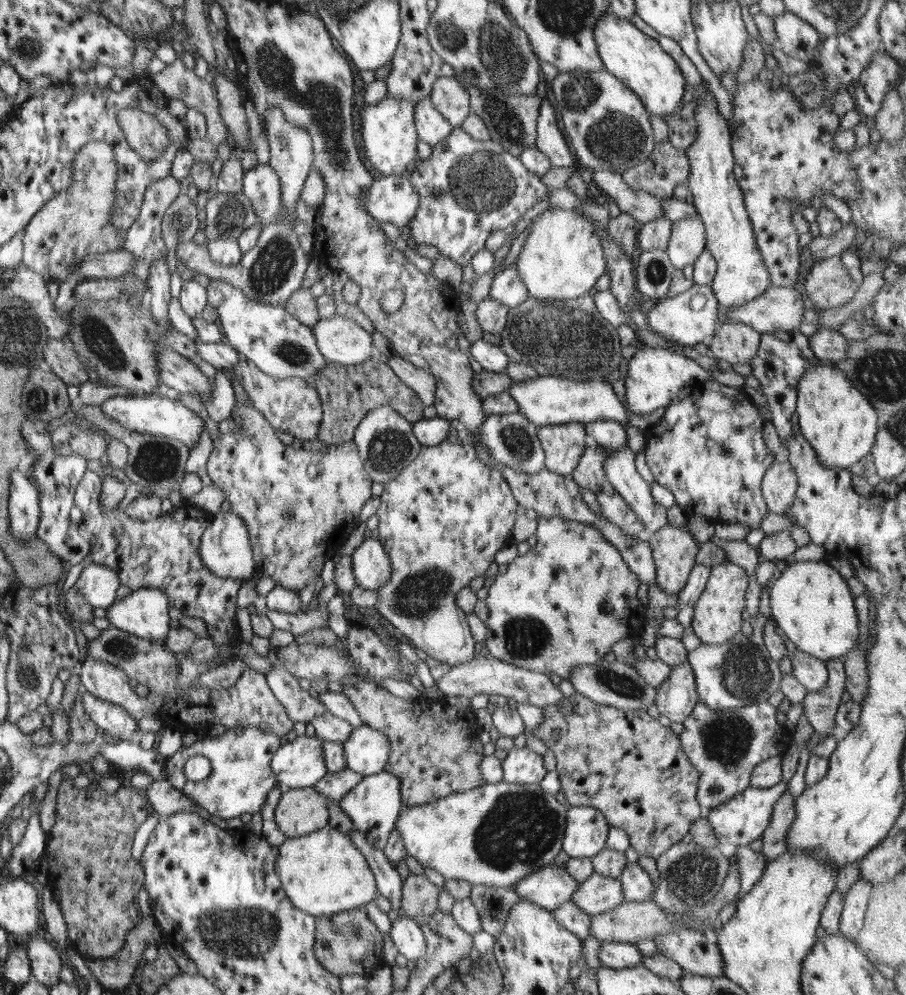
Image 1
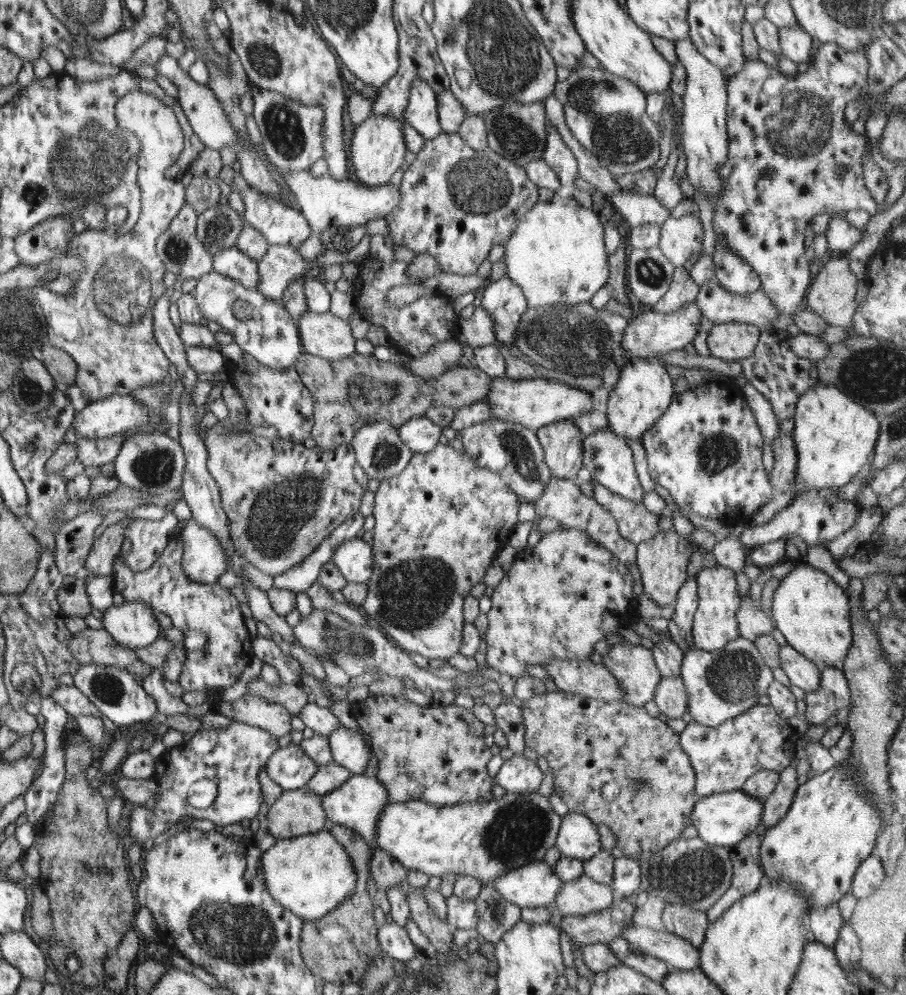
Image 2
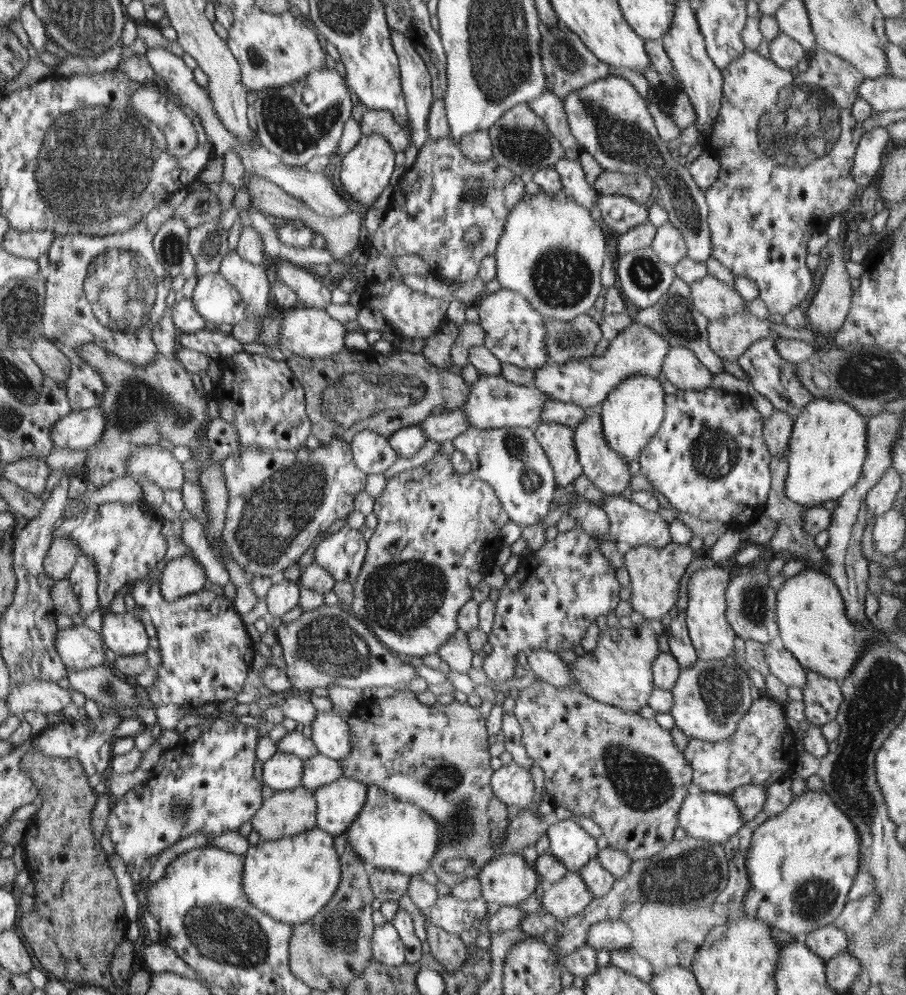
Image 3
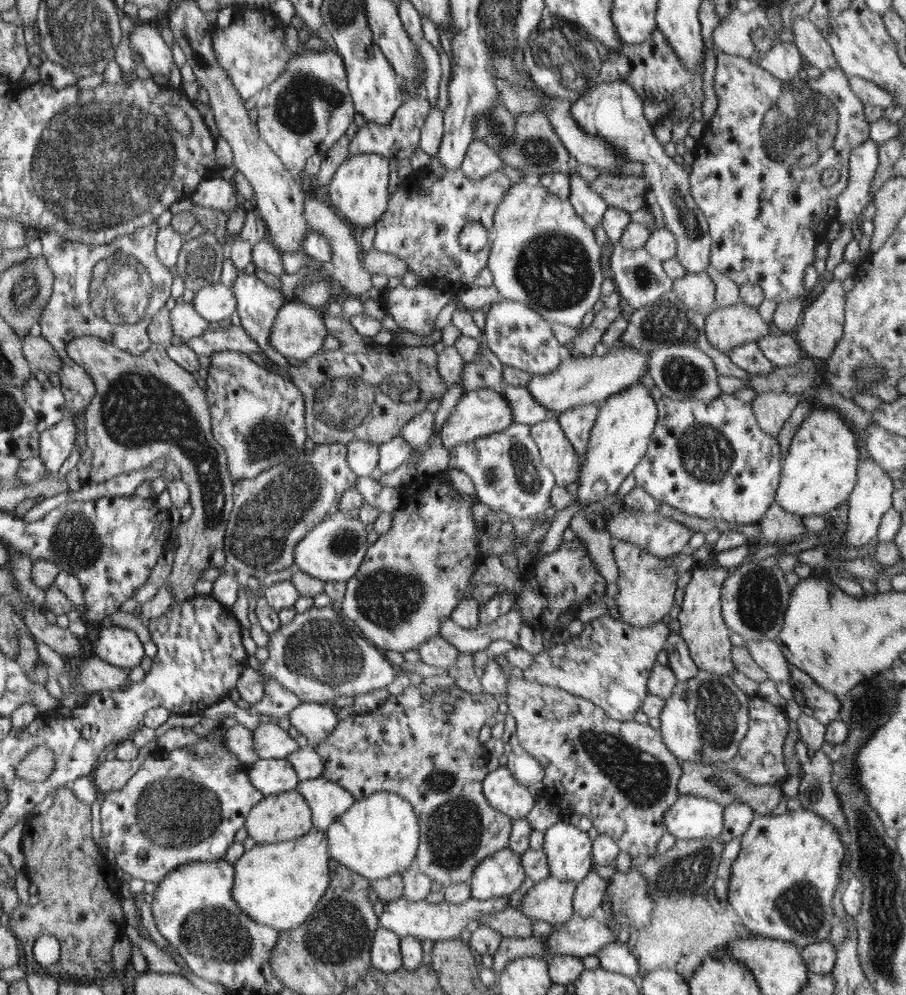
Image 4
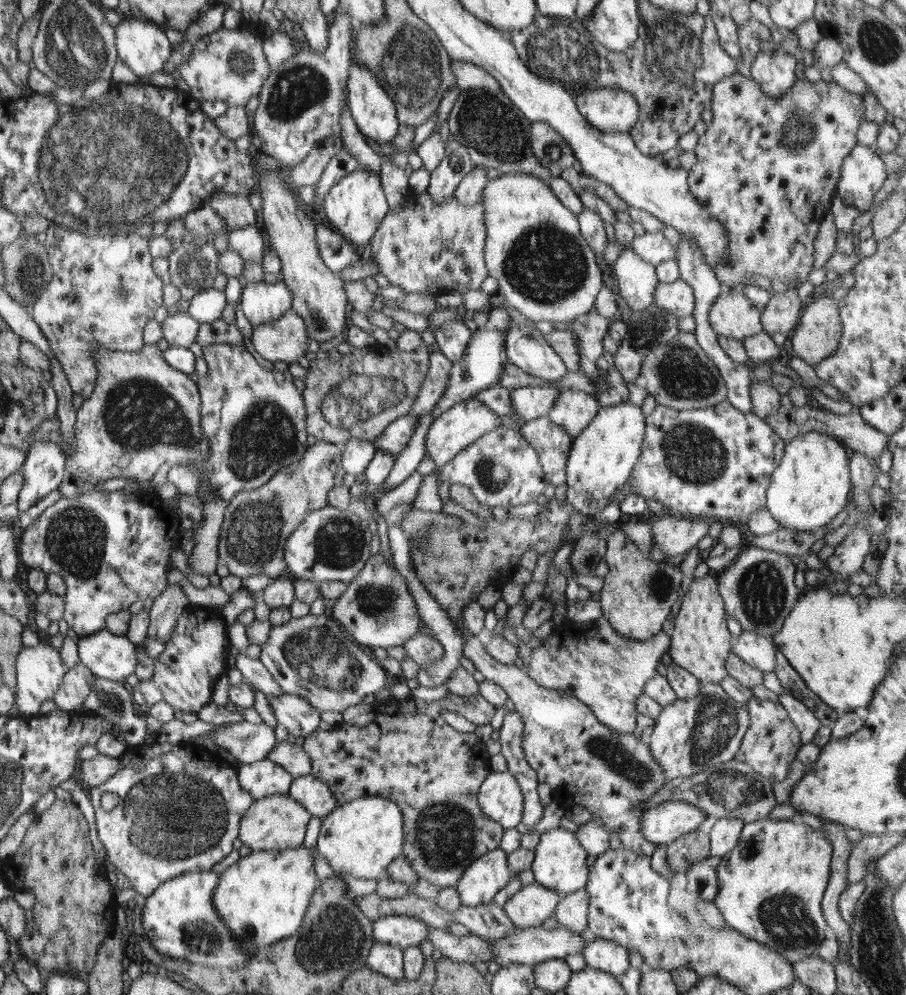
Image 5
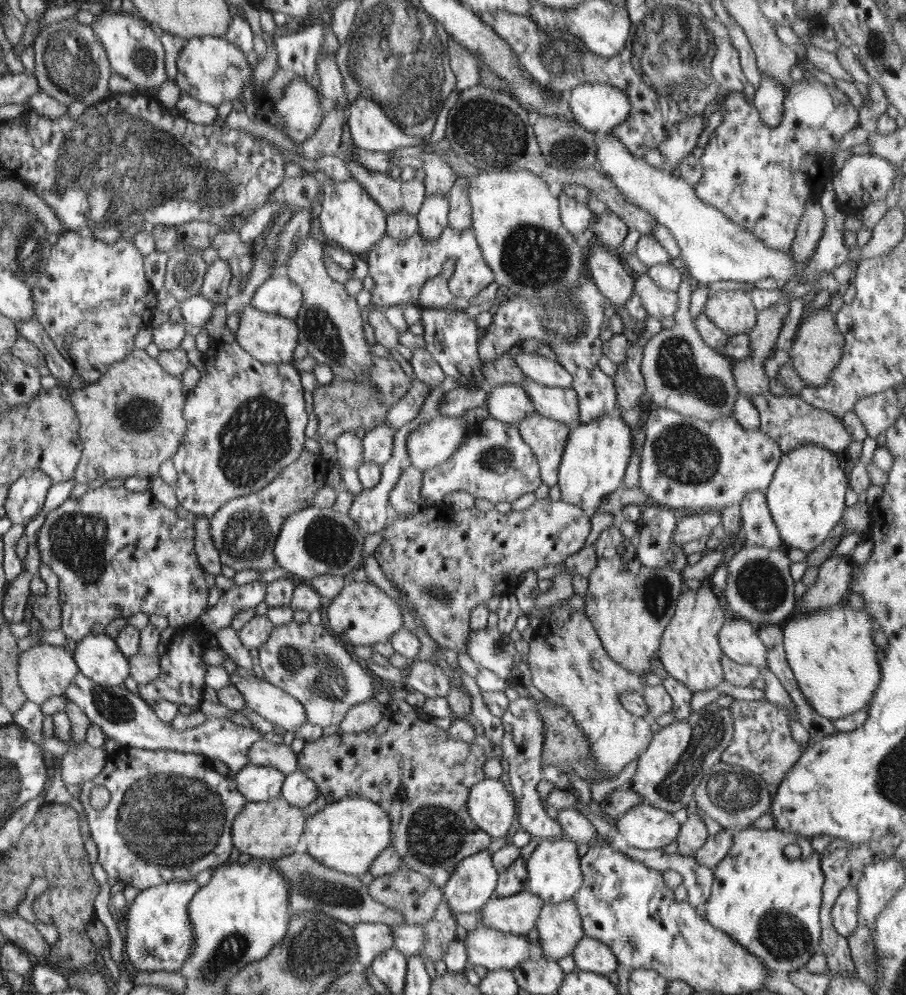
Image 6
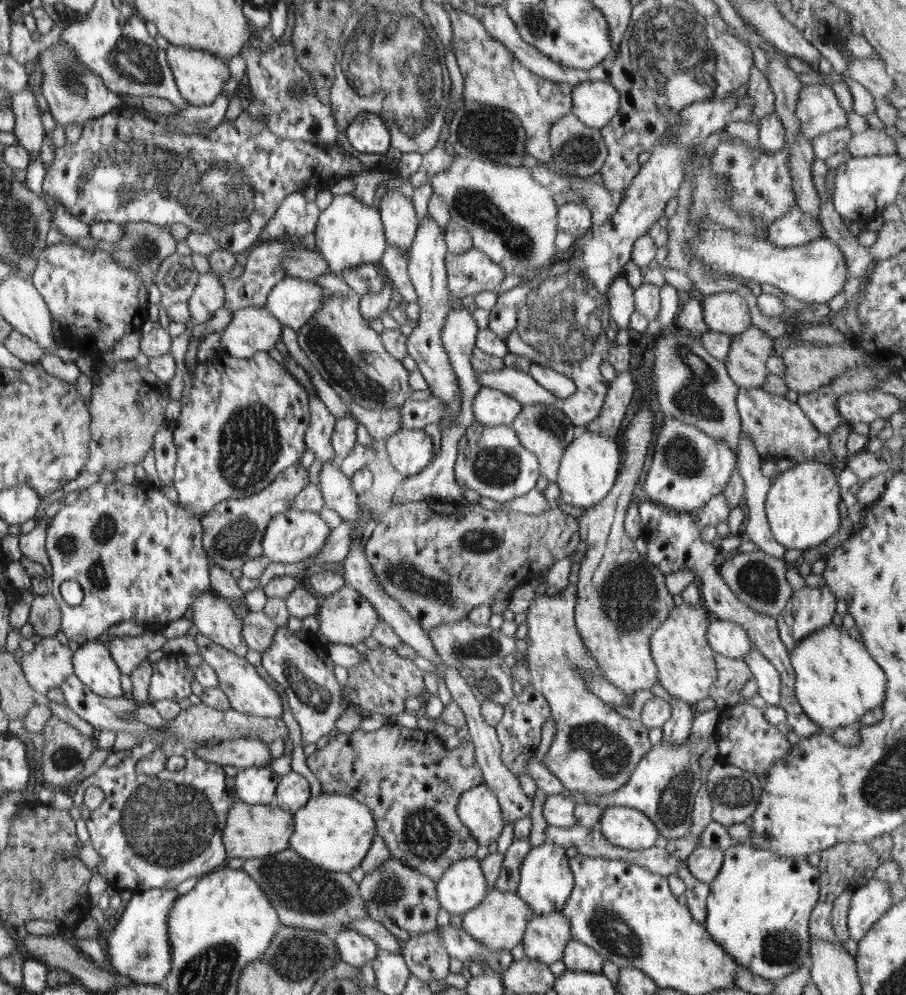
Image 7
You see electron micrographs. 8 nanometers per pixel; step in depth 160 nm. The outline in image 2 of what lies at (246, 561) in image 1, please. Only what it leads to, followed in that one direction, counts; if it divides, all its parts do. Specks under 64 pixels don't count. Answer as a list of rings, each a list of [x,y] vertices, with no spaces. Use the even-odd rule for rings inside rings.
[[[191,518],[178,522],[173,532],[183,538],[181,563],[189,579],[214,585],[229,570],[225,550],[210,530],[202,528]]]

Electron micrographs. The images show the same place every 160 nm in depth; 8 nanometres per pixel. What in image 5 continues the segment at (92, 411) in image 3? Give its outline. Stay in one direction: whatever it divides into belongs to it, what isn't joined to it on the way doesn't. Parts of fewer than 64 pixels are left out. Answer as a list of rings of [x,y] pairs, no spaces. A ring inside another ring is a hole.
[[[54,441],[31,444],[23,464],[24,484],[17,498],[20,514],[59,486],[66,460],[63,448]]]

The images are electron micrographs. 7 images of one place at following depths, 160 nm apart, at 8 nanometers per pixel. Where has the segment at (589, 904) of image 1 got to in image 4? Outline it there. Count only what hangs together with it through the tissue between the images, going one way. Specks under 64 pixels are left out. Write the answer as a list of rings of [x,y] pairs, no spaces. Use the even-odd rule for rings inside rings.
[[[548,877],[535,885],[524,897],[520,909],[531,919],[544,920],[552,925],[568,922],[574,915],[574,893],[577,882]]]

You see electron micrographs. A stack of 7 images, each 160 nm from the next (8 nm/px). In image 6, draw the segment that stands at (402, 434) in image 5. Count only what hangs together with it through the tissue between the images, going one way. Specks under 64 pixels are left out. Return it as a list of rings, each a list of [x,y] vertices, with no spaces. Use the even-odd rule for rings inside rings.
[[[386,423],[369,430],[363,438],[363,463],[383,465],[390,459],[395,431]]]

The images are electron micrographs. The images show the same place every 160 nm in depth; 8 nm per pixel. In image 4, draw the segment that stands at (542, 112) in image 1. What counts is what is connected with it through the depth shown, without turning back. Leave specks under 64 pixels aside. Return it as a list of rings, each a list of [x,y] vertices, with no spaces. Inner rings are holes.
[[[578,173],[569,174],[571,189],[567,198],[574,207],[576,214],[583,218],[587,225],[594,230],[595,226],[603,219],[607,209],[607,202],[589,187],[589,182]]]

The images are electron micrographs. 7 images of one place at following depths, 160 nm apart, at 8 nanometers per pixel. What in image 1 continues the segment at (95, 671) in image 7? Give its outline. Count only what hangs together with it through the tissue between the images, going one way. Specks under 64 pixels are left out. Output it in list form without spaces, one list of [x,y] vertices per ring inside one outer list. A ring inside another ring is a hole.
[[[141,586],[124,599],[117,599],[107,608],[111,624],[138,638],[164,639],[169,633],[169,600],[164,589]]]

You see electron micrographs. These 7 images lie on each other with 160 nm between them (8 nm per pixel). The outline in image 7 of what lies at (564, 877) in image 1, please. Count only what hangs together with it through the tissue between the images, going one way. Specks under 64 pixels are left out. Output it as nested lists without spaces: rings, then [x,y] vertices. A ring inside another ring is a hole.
[[[474,857],[454,862],[436,881],[439,903],[450,915],[476,908],[487,895],[487,878],[480,862]]]

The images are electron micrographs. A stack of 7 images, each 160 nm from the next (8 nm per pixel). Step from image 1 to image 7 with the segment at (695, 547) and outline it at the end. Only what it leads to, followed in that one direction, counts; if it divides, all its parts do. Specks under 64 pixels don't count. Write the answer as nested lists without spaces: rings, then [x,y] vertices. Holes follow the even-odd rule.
[[[650,367],[638,369],[637,383],[641,387],[641,397],[644,397],[643,409],[640,409],[632,420],[627,420],[620,433],[624,463],[621,465],[616,482],[610,492],[594,506],[585,511],[582,517],[578,518],[578,532],[582,540],[582,545],[586,546],[587,552],[578,572],[577,599],[575,606],[575,621],[580,636],[582,636],[587,651],[596,659],[600,665],[603,675],[610,679],[614,686],[621,688],[625,692],[627,702],[626,707],[633,704],[634,691],[650,689],[655,681],[659,680],[659,672],[655,665],[650,650],[650,639],[652,633],[666,620],[670,611],[675,607],[674,599],[665,585],[665,574],[657,566],[650,564],[641,556],[634,547],[634,540],[625,532],[624,521],[626,510],[632,498],[632,492],[636,488],[636,483],[644,460],[652,442],[652,434],[656,432],[656,422],[654,421],[654,411],[650,409],[650,395],[653,392],[653,385],[656,390],[656,377]]]

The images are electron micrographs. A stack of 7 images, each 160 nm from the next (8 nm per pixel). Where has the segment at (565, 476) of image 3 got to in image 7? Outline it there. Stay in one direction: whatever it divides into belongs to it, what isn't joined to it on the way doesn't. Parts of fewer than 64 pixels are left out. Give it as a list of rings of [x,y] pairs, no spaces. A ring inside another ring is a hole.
[[[523,406],[512,424],[522,446],[532,451],[539,460],[539,471],[549,482],[557,482],[557,474],[565,448],[577,435],[578,429],[559,406]]]

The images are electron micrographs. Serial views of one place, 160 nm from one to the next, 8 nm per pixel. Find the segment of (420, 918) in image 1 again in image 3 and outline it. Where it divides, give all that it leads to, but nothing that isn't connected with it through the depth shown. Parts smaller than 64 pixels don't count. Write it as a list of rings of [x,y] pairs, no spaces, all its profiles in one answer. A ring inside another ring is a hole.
[[[426,921],[427,941],[430,950],[438,961],[446,966],[448,971],[455,971],[467,958],[470,946],[467,946],[459,935],[436,927]]]

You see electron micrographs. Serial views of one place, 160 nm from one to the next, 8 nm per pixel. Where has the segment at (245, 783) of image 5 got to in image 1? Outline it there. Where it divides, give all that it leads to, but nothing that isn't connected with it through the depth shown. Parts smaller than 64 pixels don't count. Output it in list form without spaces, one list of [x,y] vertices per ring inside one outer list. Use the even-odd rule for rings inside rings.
[[[304,735],[282,744],[273,755],[270,768],[283,790],[314,787],[328,772],[322,741],[316,735]]]

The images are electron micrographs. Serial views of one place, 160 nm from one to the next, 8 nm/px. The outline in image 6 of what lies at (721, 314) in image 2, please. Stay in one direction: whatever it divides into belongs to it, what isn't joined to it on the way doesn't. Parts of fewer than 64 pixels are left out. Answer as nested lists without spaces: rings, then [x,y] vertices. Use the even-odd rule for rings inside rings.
[[[647,274],[636,276],[635,293],[640,296],[640,304],[644,306],[647,314],[654,318],[673,318],[678,311],[677,292],[668,292],[658,287]]]

